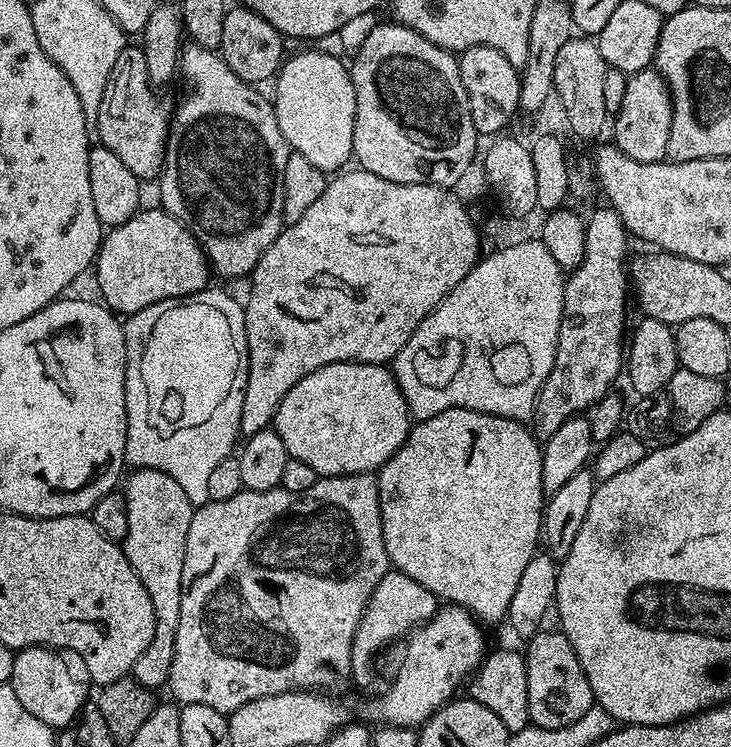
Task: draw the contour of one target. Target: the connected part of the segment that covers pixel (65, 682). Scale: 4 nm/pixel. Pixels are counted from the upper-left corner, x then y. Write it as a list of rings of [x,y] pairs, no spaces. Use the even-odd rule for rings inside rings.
[[[22,648],[14,658],[14,674],[11,678],[12,689],[22,702],[25,710],[30,710],[38,722],[46,722],[53,730],[63,730],[80,715],[86,703],[84,688],[76,681],[74,673],[68,669],[65,657],[51,648]]]

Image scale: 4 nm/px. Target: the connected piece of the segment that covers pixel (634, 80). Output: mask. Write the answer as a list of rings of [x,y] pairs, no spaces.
[[[655,67],[643,68],[642,71],[628,76],[626,95],[622,98],[622,106],[614,114],[614,120],[616,125],[611,125],[611,139],[616,148],[626,154],[626,158],[634,158],[634,162],[661,162],[667,157],[672,96]]]

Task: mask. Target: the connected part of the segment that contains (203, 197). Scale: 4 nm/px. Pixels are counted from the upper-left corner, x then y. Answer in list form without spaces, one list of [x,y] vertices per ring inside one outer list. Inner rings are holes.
[[[188,42],[180,49],[180,66],[179,75],[184,76],[184,80],[196,92],[188,92],[180,100],[180,105],[174,108],[174,113],[170,118],[170,127],[168,129],[168,146],[164,150],[164,168],[161,170],[158,183],[164,189],[160,192],[159,203],[164,211],[169,212],[174,218],[178,218],[187,228],[192,229],[194,238],[200,244],[200,249],[204,251],[205,256],[213,273],[216,272],[220,276],[244,276],[256,269],[257,262],[262,258],[262,254],[266,254],[266,250],[270,250],[270,246],[274,242],[274,238],[278,238],[278,234],[284,227],[284,175],[286,174],[286,158],[289,154],[289,146],[286,138],[282,134],[282,130],[278,126],[278,118],[276,110],[271,99],[268,100],[260,93],[259,87],[247,84],[242,78],[238,78],[238,74],[234,74],[234,70],[230,70],[230,66],[226,66],[224,57],[219,51],[203,48],[197,44]]]

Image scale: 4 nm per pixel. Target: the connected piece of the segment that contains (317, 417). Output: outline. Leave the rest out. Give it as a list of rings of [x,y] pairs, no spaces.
[[[351,360],[350,362],[327,364],[310,374],[306,374],[306,378],[294,382],[294,386],[290,386],[286,398],[282,398],[278,410],[272,416],[271,427],[278,434],[278,438],[282,438],[282,446],[286,446],[291,459],[298,462],[306,462],[306,466],[311,466],[317,477],[323,478],[325,476],[353,476],[363,472],[375,473],[399,450],[402,442],[406,442],[408,432],[412,429],[413,423],[412,416],[408,413],[408,407],[406,406],[406,398],[398,386],[396,375],[393,374],[391,367],[382,364],[359,364],[357,360]]]

